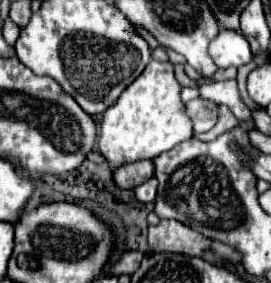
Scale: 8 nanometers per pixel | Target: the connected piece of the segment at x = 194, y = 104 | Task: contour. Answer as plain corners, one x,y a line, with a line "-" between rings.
193,99
187,103
187,115
193,119
193,129
197,133
209,131
217,121
217,105
207,99

